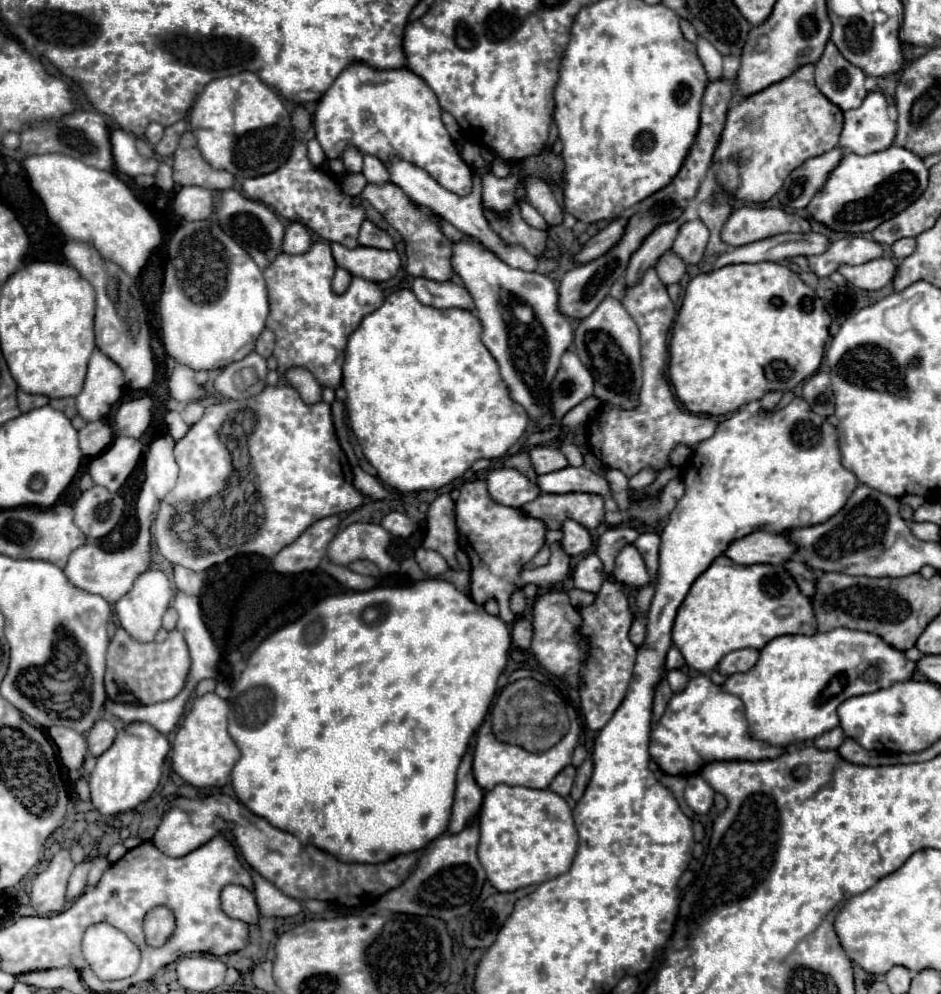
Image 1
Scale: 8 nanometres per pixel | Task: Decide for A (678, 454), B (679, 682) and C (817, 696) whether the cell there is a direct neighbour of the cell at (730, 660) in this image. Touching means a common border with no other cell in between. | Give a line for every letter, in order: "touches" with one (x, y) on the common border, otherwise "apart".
A: apart
B: apart
C: touches (749, 670)

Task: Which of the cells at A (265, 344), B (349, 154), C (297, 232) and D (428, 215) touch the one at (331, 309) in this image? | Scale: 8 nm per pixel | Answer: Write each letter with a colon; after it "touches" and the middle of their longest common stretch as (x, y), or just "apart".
A: touches (274, 338)
B: apart
C: touches (297, 253)
D: apart

